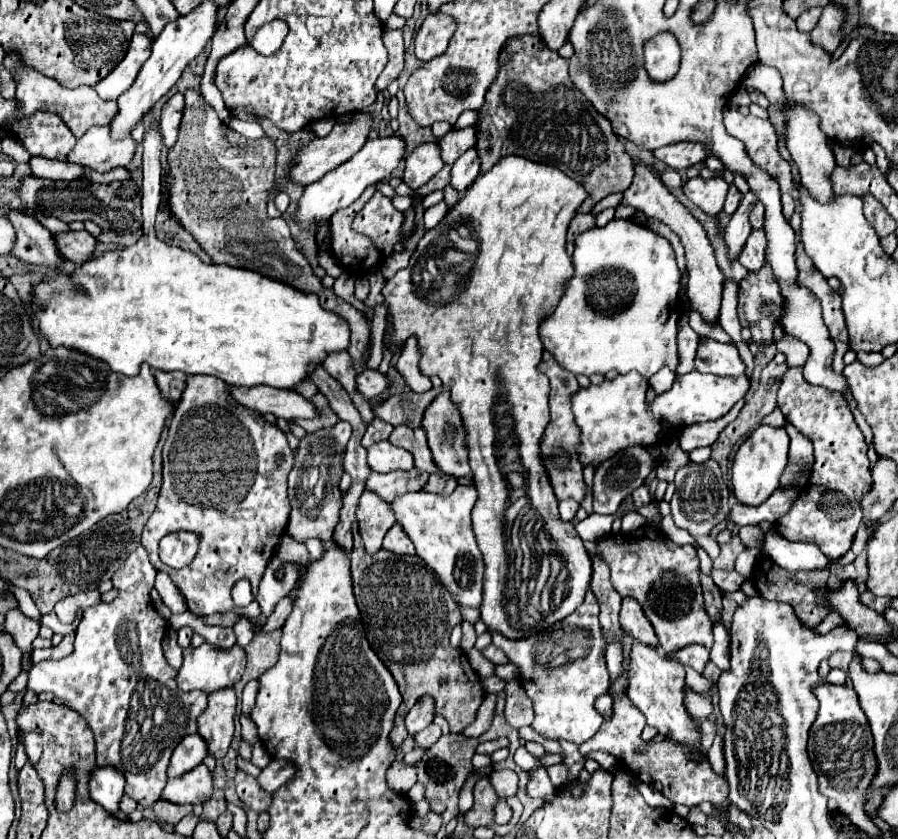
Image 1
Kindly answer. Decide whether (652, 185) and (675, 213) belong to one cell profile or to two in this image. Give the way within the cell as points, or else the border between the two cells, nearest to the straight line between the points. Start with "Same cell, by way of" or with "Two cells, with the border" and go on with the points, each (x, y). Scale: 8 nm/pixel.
Same cell, by way of (663, 200)

